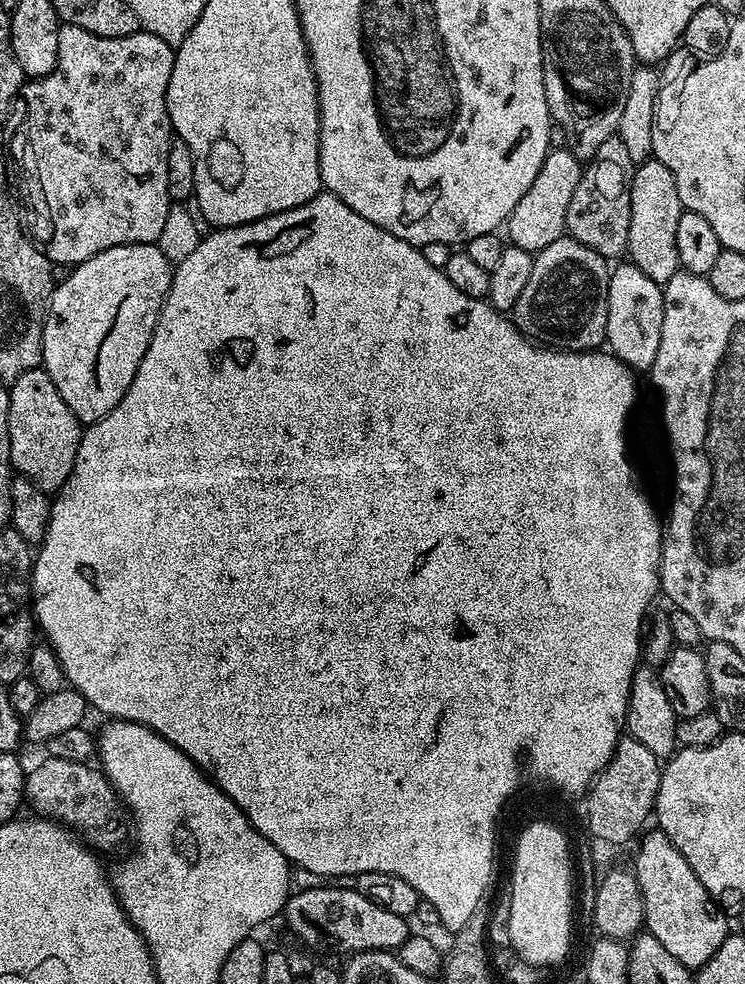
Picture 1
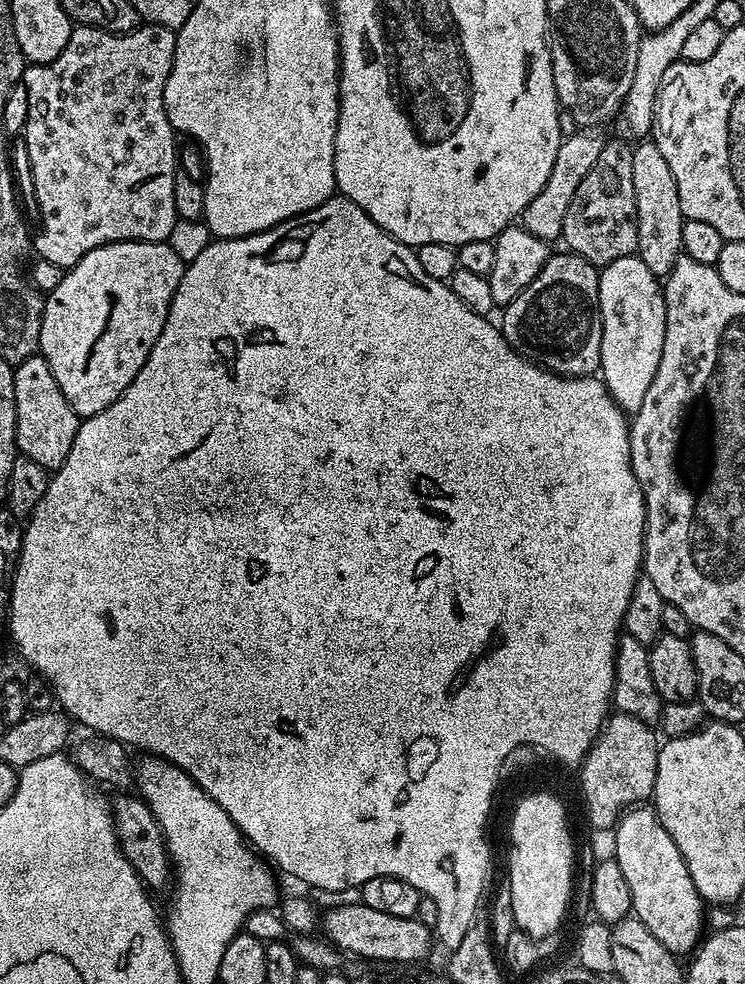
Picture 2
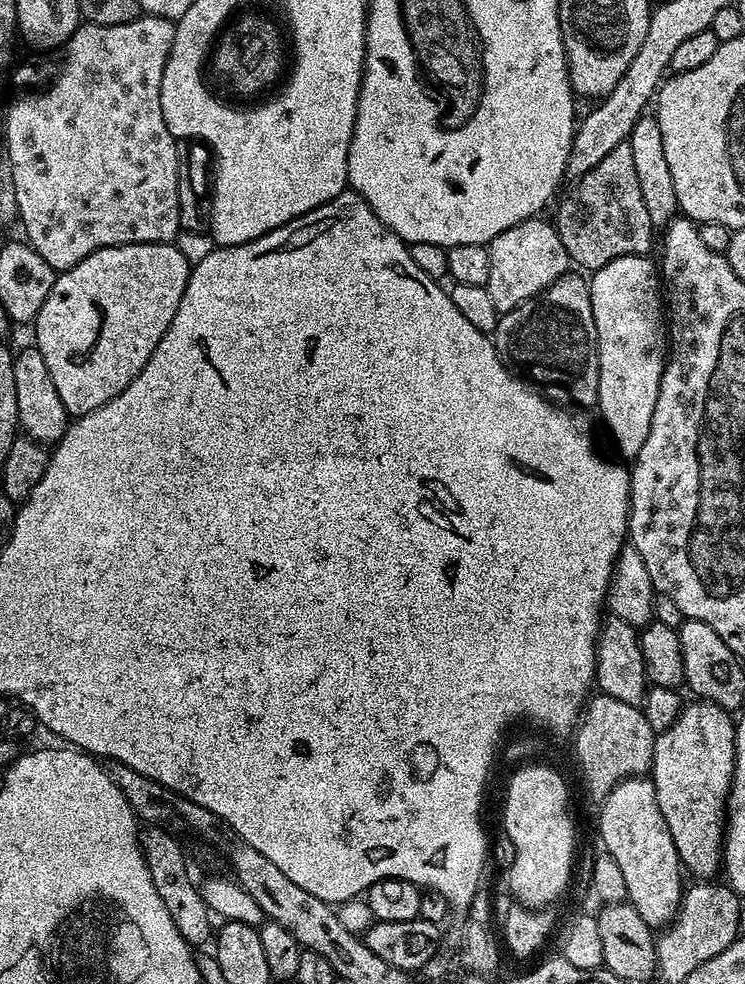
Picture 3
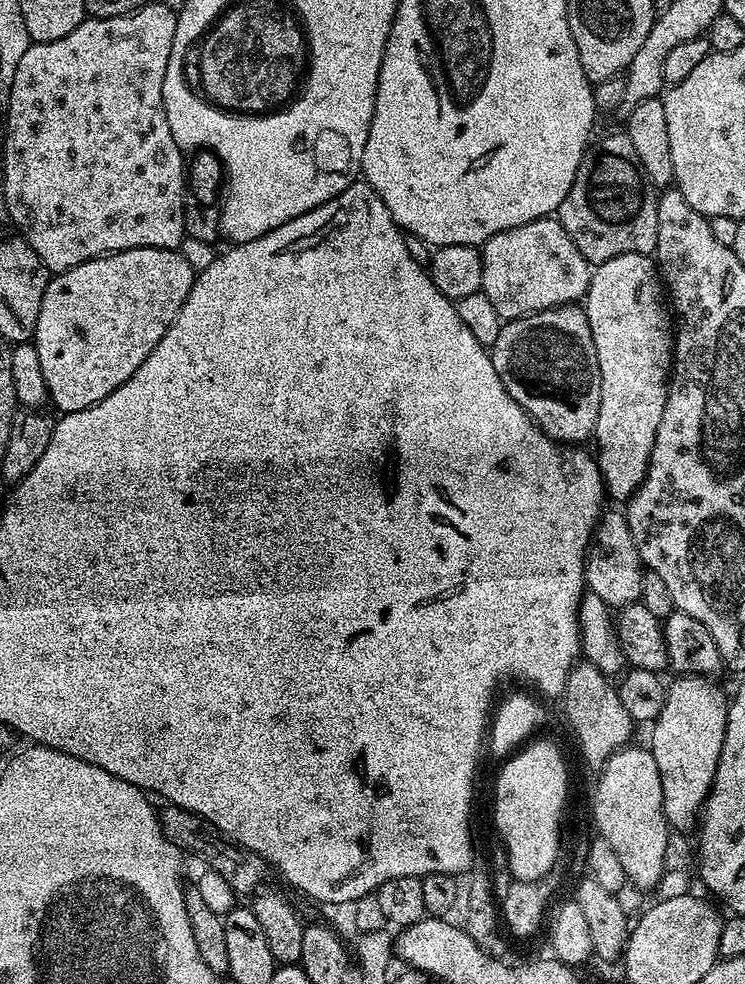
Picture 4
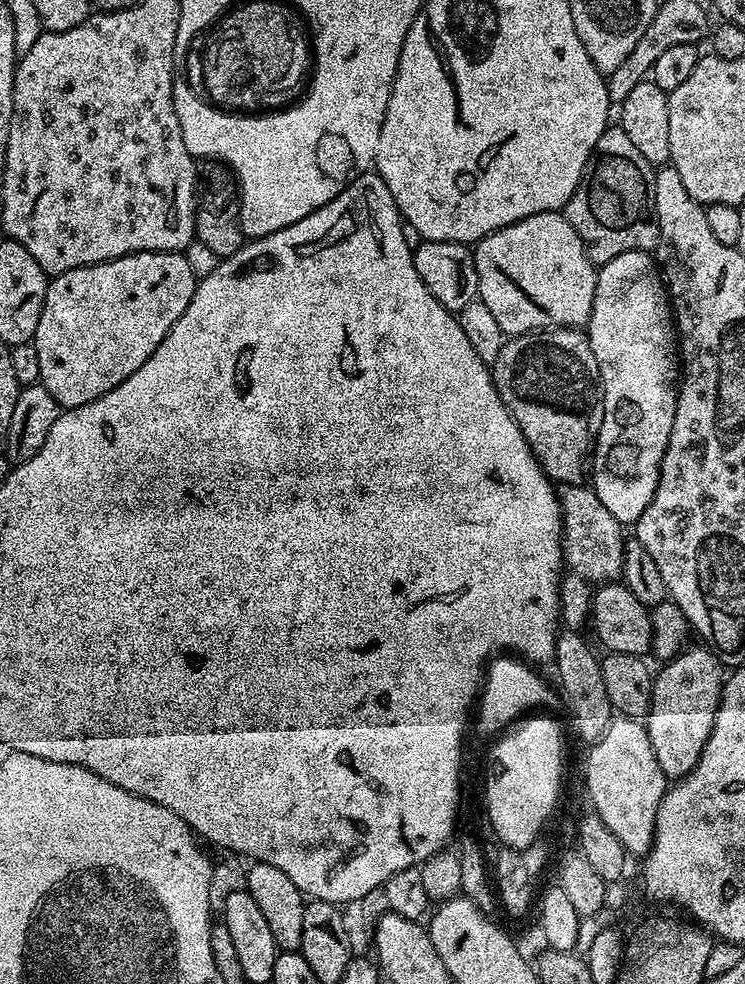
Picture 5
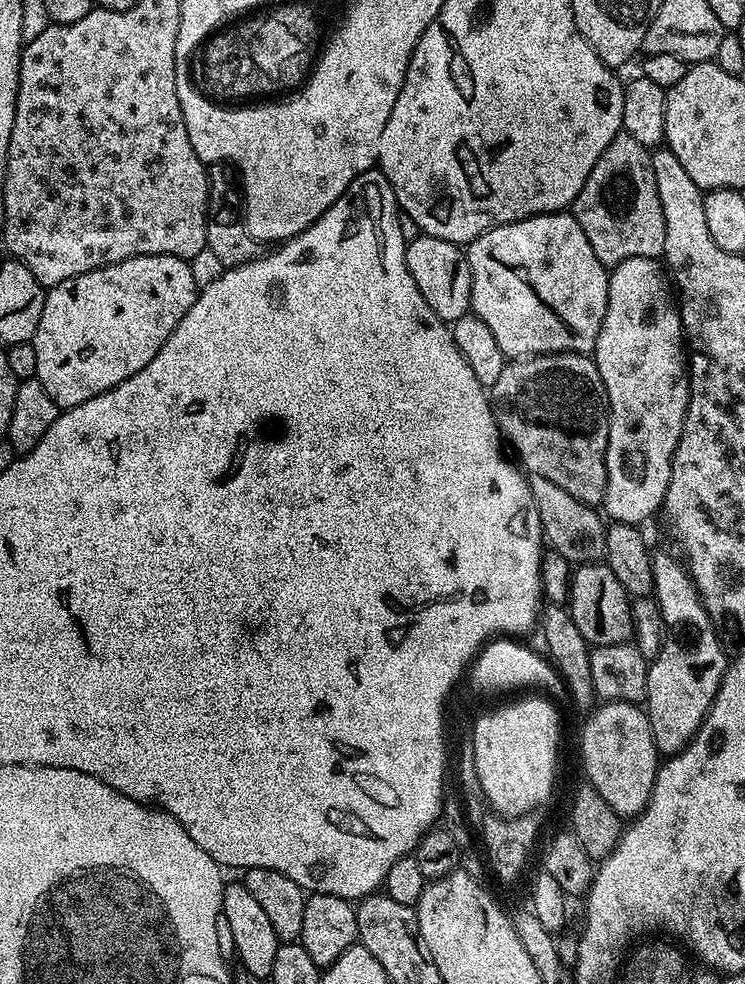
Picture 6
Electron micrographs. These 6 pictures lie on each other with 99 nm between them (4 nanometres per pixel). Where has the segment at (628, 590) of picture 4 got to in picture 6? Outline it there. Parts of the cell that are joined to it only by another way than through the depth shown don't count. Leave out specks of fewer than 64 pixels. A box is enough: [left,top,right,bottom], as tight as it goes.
[527,475,605,566]

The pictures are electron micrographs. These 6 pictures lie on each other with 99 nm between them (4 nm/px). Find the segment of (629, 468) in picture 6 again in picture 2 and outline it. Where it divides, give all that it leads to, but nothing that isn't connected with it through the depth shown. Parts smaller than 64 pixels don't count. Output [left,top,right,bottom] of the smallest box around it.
[598,255,666,414]

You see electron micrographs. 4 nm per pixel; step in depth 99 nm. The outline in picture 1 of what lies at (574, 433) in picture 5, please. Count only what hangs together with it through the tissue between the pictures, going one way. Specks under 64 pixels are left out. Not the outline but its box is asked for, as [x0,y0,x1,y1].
[510,234,609,352]

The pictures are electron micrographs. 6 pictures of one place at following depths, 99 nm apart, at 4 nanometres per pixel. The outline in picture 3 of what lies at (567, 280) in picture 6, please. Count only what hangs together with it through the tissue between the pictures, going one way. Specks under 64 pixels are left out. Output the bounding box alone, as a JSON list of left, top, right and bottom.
[486,218,570,314]

